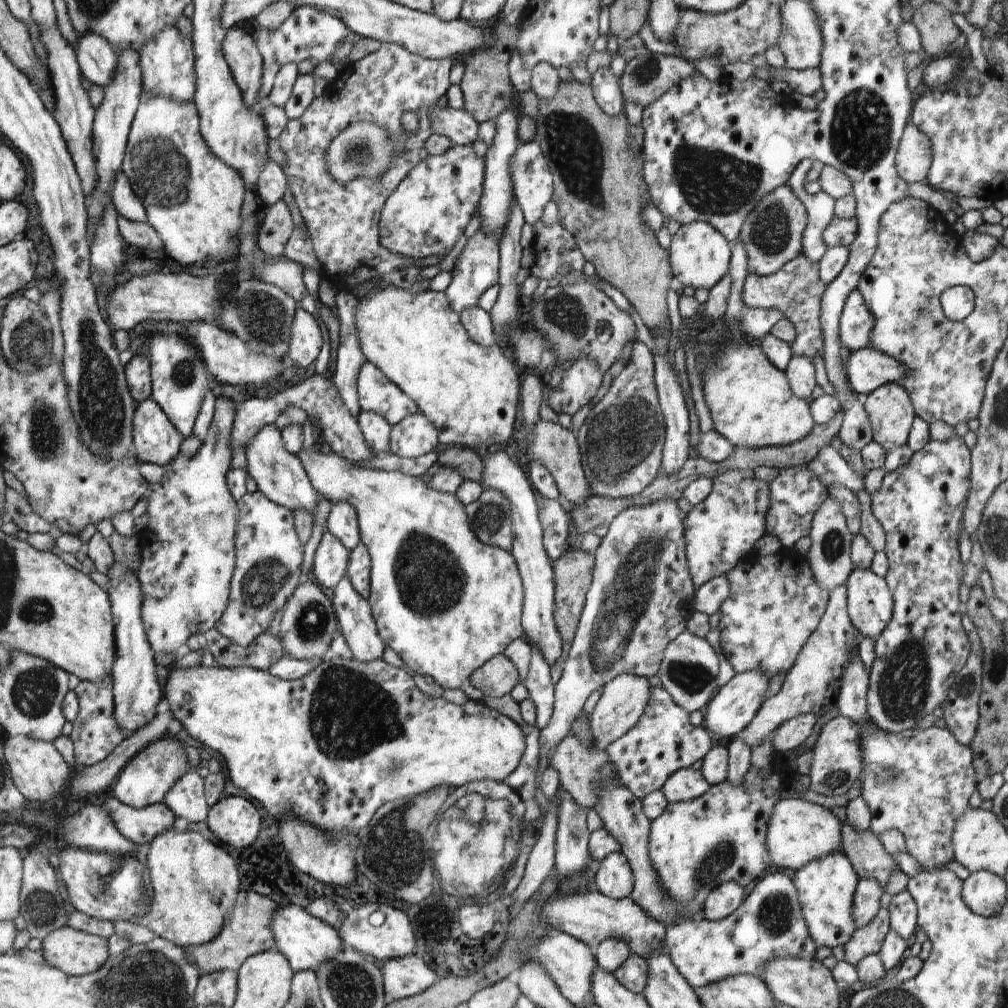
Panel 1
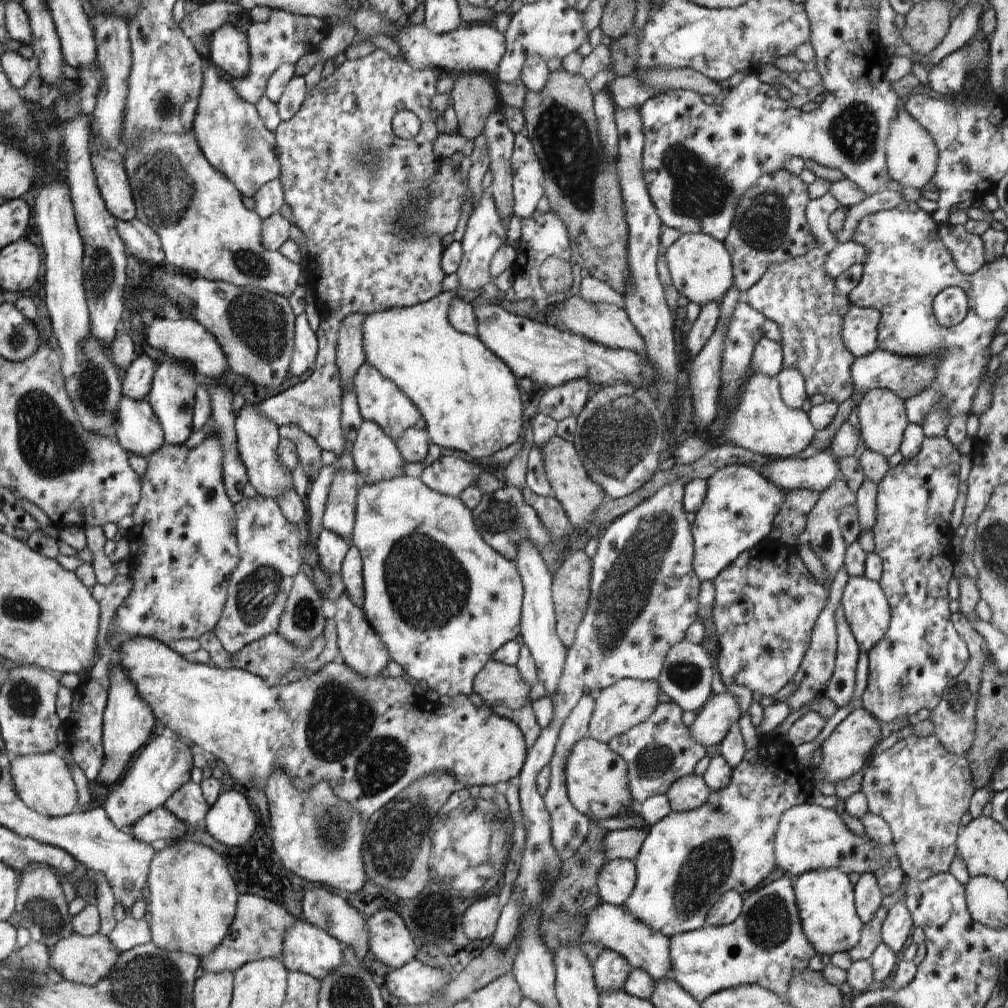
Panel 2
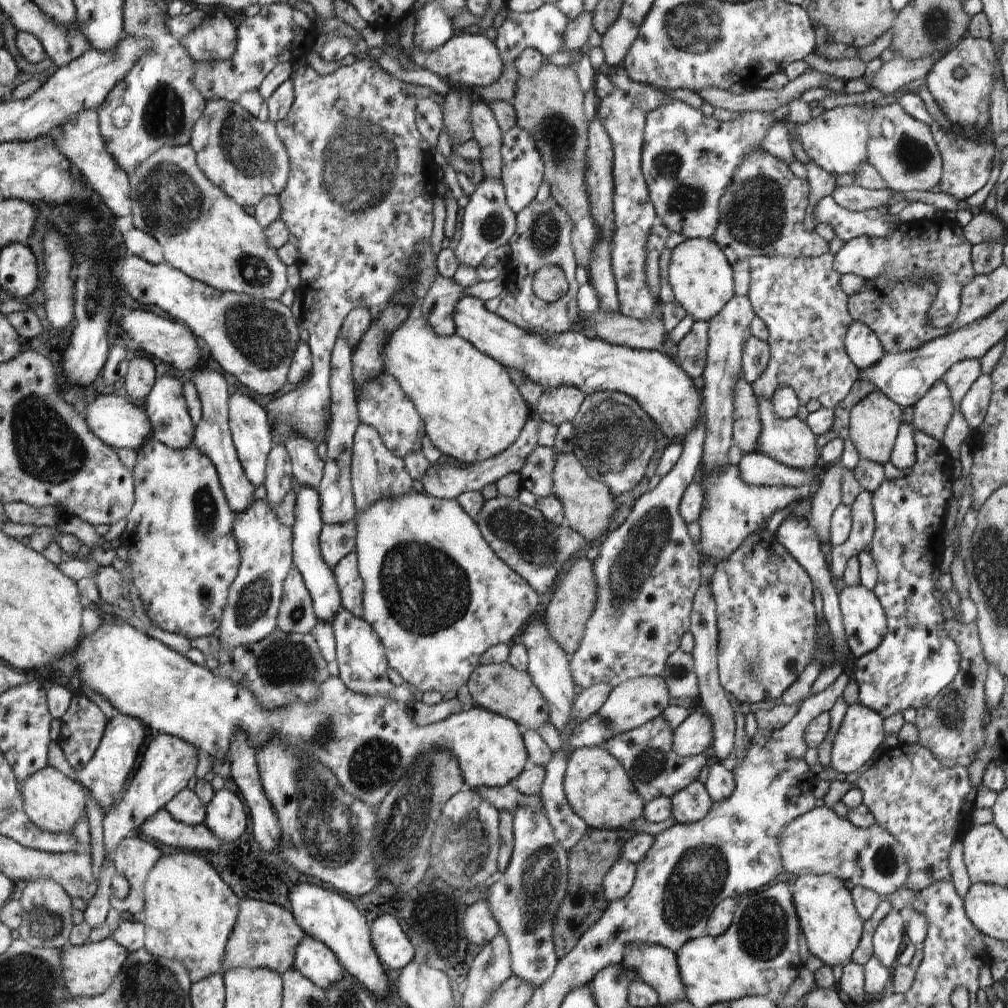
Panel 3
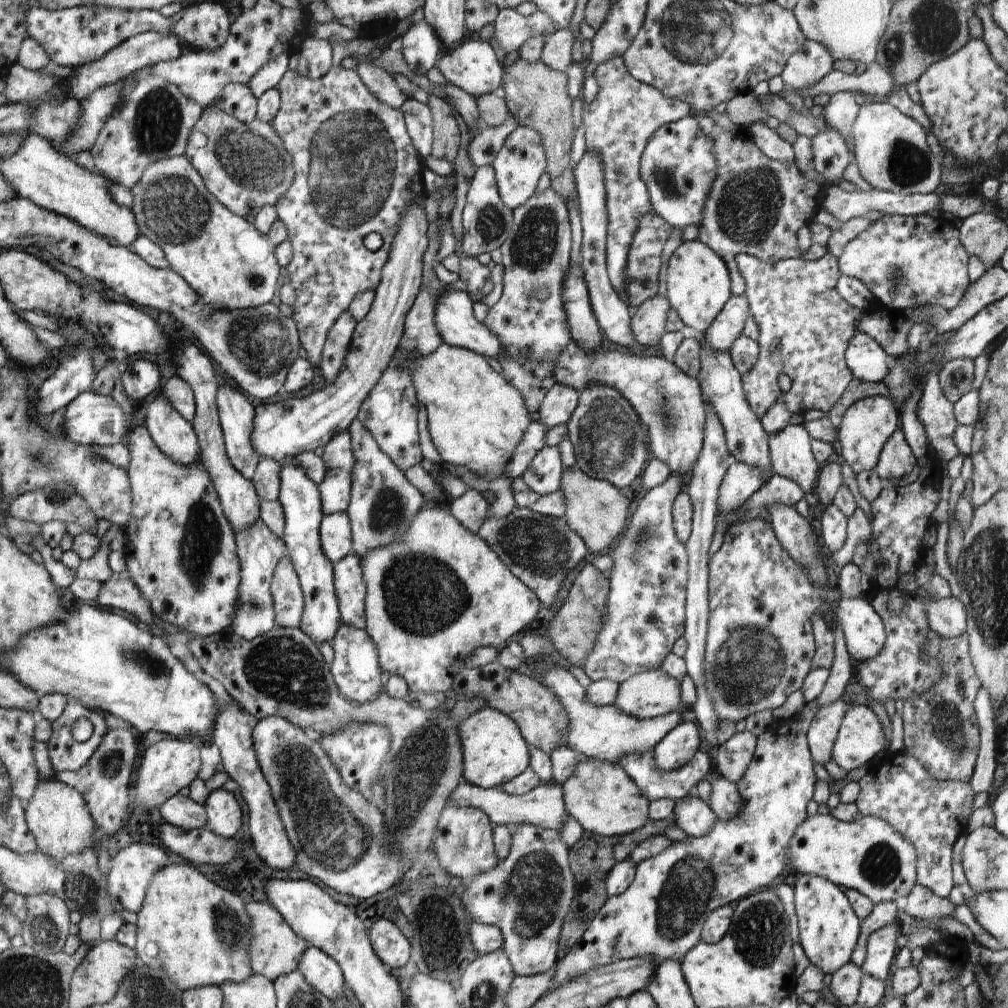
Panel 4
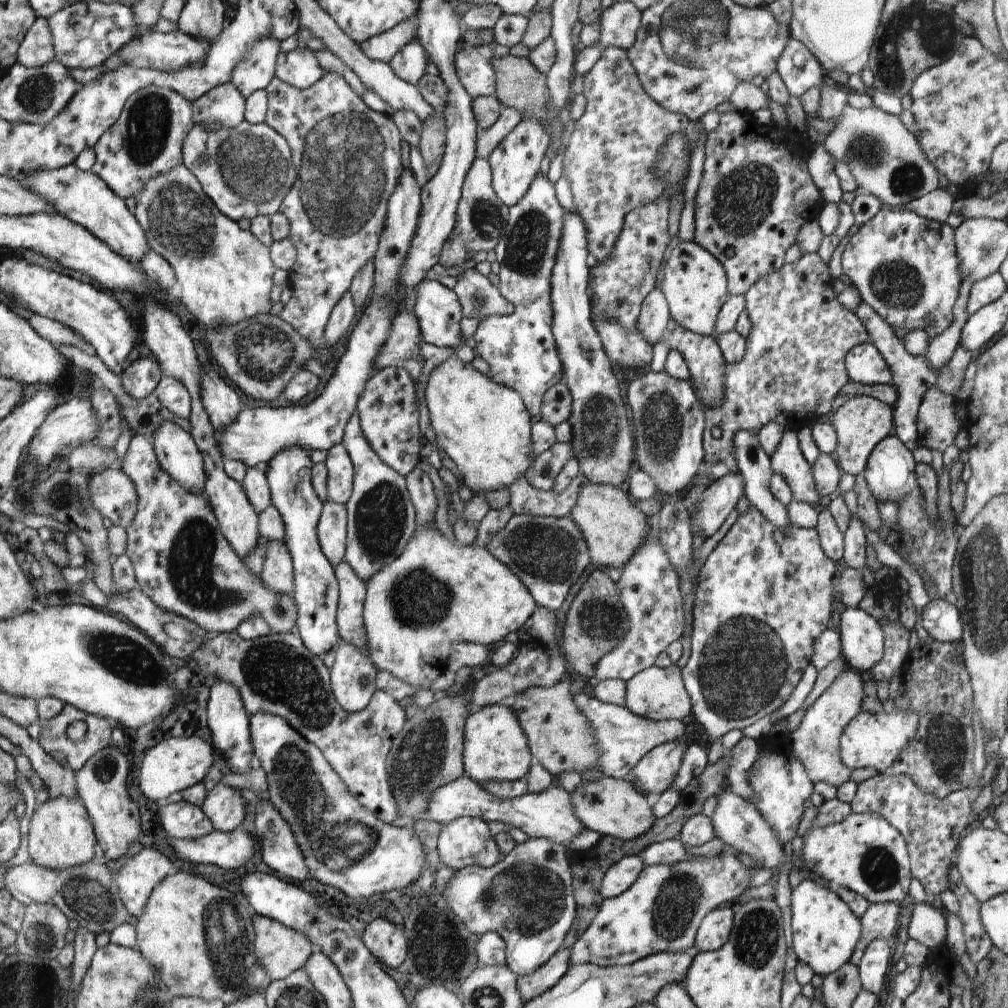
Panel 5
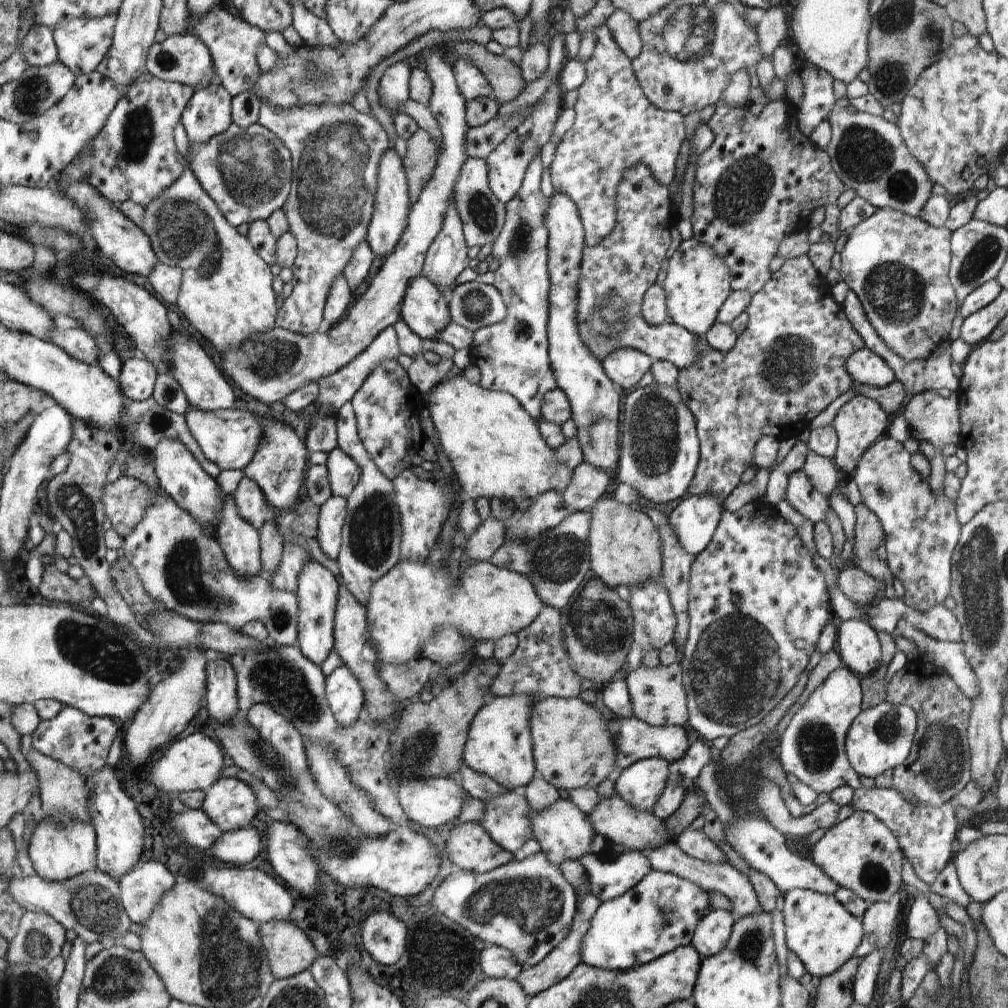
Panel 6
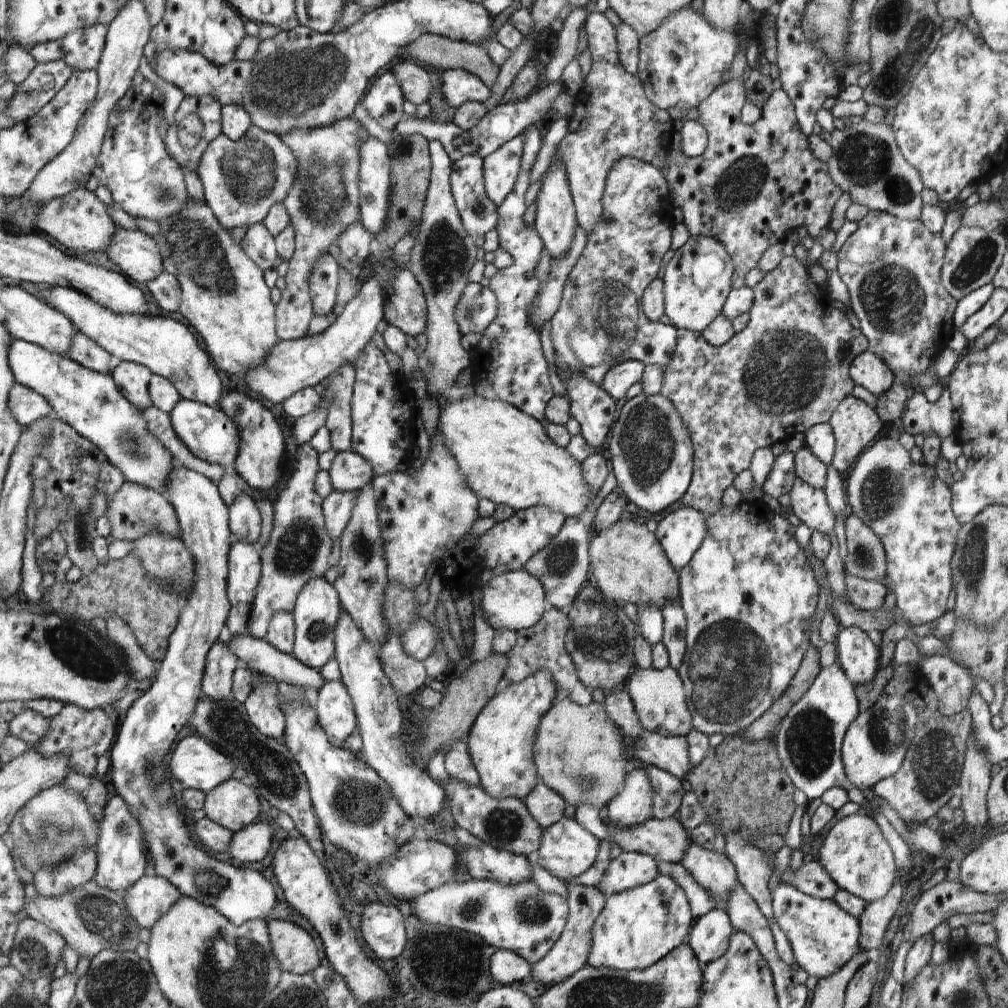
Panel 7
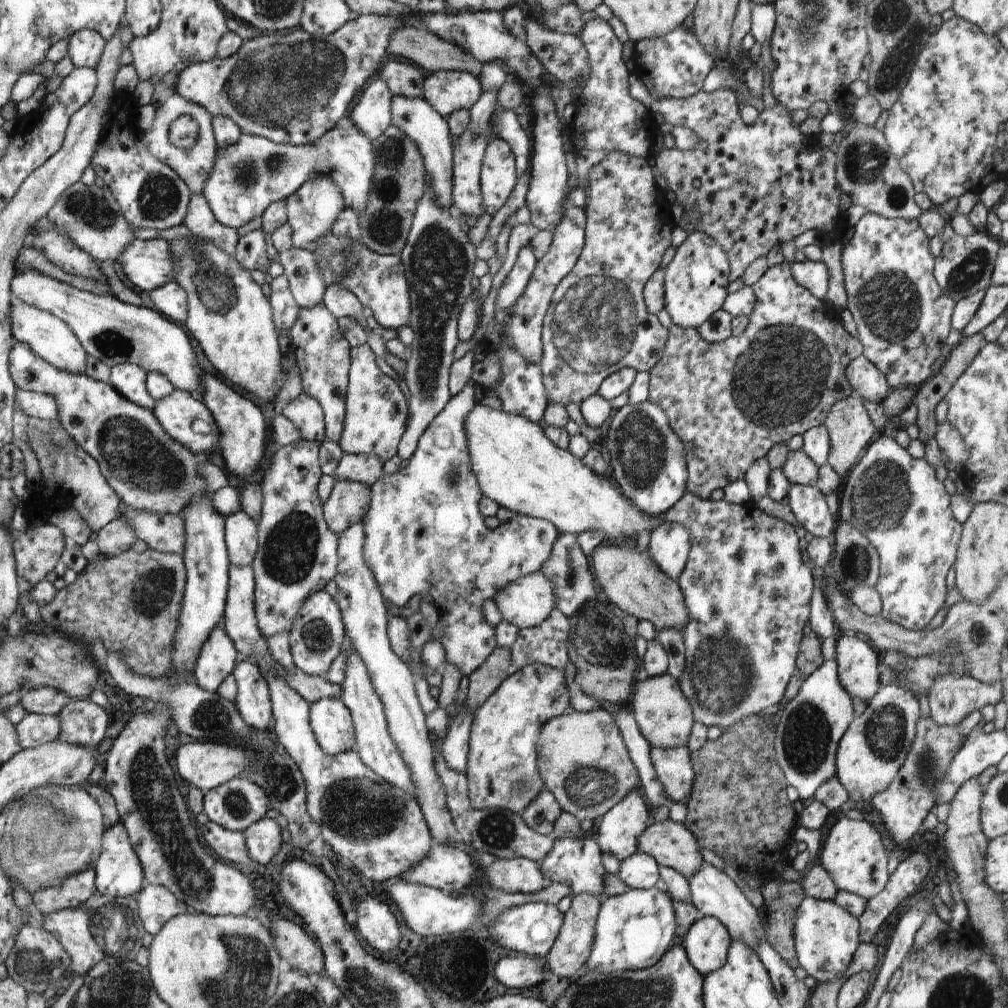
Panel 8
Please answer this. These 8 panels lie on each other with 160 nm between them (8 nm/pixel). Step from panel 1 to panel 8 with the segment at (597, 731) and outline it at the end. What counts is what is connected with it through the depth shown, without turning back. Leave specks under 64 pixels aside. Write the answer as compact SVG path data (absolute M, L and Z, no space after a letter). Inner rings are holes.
M667 672L655 677L648 677L634 684L633 699L629 701L636 724L642 736L652 747L675 749L686 747L695 723L692 707L681 691L679 681L675 681Z

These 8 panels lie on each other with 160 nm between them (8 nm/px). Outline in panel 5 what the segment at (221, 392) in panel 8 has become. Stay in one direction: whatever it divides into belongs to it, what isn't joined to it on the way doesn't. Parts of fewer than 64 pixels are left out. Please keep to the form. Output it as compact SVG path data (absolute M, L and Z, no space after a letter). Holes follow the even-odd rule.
M294 445L270 459L265 466L266 478L271 492L271 504L281 514L286 524L285 542L293 559L292 594L297 604L297 624L295 632L304 641L306 648L323 657L333 650L340 640L340 630L337 628L337 606L339 586L336 568L322 552L321 543L317 537L317 524L321 518L324 503L317 497L313 488L312 466L309 452L301 446Z

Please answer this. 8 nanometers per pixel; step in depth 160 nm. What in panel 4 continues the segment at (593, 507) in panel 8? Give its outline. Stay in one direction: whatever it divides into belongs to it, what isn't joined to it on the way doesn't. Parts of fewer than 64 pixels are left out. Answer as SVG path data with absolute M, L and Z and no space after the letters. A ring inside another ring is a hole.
M442 343L431 355L414 361L400 361L397 356L390 364L392 367L404 367L411 372L414 384L417 386L418 400L427 412L427 425L432 442L440 453L443 462L454 466L466 466L470 472L490 480L504 477L509 461L512 460L518 446L524 440L524 434L529 428L527 404L522 400L520 391L514 388L504 376L488 365L482 355L470 349L458 348Z

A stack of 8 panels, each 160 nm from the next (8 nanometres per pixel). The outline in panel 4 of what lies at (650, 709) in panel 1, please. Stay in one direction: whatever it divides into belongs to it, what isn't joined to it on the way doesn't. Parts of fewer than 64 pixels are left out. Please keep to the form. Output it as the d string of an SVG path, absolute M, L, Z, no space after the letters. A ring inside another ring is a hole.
M650 749L647 753L643 753L642 755L622 757L617 762L649 801L674 799L678 802L678 800L686 798L688 791L692 787L696 787L697 784L704 779L704 776L708 774L708 770L711 769L711 761L708 759L708 755L702 750L696 751L693 759L687 765L668 772L661 771L659 767L655 766L653 749Z

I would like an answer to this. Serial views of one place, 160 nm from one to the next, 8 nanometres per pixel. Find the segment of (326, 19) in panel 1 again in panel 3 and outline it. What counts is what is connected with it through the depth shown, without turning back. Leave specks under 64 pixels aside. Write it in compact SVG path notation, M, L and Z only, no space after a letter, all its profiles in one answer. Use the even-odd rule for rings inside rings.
M270 4L236 28L236 52L228 60L196 61L194 84L202 96L238 102L246 92L258 90L277 64L300 60L313 51L318 36L315 22L289 4Z

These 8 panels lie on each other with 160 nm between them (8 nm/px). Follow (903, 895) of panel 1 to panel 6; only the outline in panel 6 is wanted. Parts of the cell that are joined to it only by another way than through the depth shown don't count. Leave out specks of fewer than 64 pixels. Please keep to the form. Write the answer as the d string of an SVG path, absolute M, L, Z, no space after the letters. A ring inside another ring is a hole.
M872 951L861 959L853 980L854 1003L866 1007L872 1002L872 996L874 996L874 990L876 990L876 982L878 982L881 958L881 951Z

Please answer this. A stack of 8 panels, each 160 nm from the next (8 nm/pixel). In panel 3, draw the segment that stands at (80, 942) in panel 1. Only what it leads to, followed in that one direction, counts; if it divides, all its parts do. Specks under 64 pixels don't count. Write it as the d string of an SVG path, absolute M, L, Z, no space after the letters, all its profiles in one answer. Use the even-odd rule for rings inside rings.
M111 936L95 943L82 946L70 945L61 950L61 965L65 974L70 997L93 997L104 995L113 986L114 979L121 972L130 951L119 945Z

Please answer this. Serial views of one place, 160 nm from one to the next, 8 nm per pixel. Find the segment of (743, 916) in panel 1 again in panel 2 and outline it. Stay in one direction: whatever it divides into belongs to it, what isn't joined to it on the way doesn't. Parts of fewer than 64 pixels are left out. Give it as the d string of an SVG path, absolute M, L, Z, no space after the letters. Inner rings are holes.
M785 875L760 890L747 894L746 900L743 900L740 916L734 922L724 926L706 924L702 928L674 935L669 938L669 941L671 976L699 1005L715 992L736 988L740 985L759 984L762 988L784 998L793 976L806 969L808 961L816 954L814 947L802 930L792 882ZM772 962L781 968L780 976L776 981L770 981L765 975L766 966Z

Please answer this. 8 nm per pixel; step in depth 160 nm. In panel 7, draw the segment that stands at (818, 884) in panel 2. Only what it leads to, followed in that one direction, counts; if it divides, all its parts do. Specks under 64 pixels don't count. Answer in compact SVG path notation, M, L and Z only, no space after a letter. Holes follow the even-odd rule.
M782 880L771 892L771 905L773 908L773 918L784 931L793 952L798 968L806 970L809 976L823 979L832 976L834 972L840 970L853 956L854 953L862 950L859 943L861 933L859 920L844 912L834 899L819 899L804 894L800 889L794 888L790 883Z

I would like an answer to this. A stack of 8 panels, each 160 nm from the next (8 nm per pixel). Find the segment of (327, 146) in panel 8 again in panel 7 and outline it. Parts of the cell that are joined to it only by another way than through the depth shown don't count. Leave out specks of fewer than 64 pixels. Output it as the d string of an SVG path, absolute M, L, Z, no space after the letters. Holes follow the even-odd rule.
M252 124L240 140L230 140L224 133L217 136L210 142L196 171L203 186L204 202L231 231L236 226L248 228L264 222L273 204L288 198L297 182L297 164L292 150L281 137ZM362 128L362 172L358 171L358 180L362 180L362 216L358 220L370 234L377 235L382 230L389 211L389 196L391 187L390 157L385 143L369 135Z

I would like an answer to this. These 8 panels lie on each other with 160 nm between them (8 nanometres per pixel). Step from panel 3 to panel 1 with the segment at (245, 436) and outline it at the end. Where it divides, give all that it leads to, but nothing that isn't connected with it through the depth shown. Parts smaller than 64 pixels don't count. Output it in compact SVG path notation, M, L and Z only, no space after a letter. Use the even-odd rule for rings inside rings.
M274 424L262 427L254 433L245 446L247 466L244 468L256 482L257 489L271 501L294 512L306 509L312 516L317 505L318 493L309 481L298 456L290 454L284 446L281 430Z

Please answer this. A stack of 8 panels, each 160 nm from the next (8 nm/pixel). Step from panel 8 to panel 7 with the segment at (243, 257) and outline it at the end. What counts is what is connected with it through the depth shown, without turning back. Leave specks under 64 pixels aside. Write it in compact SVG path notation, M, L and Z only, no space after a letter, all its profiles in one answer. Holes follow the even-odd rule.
M264 222L248 227L245 236L239 243L245 253L262 270L272 268L274 260L278 258L275 237L264 226Z

